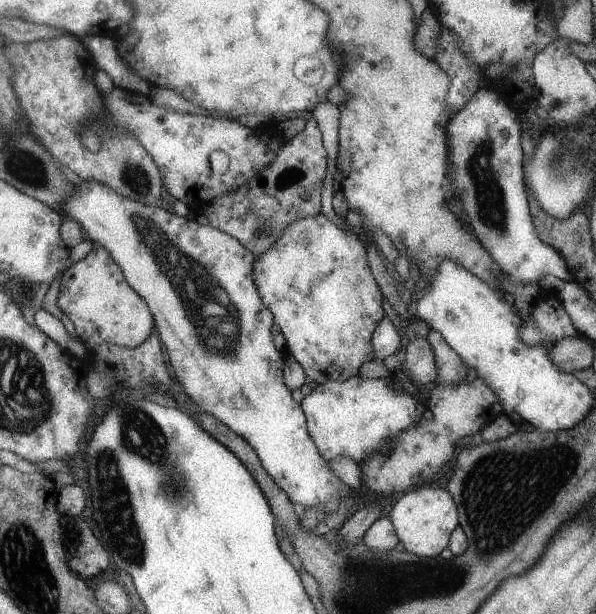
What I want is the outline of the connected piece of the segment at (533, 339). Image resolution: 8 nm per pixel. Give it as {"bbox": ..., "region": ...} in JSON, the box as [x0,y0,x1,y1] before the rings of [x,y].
{"bbox":[519,291,577,347],"region":[[[545,291],[544,295],[535,297],[531,315],[527,321],[523,321],[519,335],[521,341],[529,347],[535,345],[553,345],[559,339],[567,339],[577,335],[570,316],[563,311],[563,307],[555,302],[555,299]]]}

